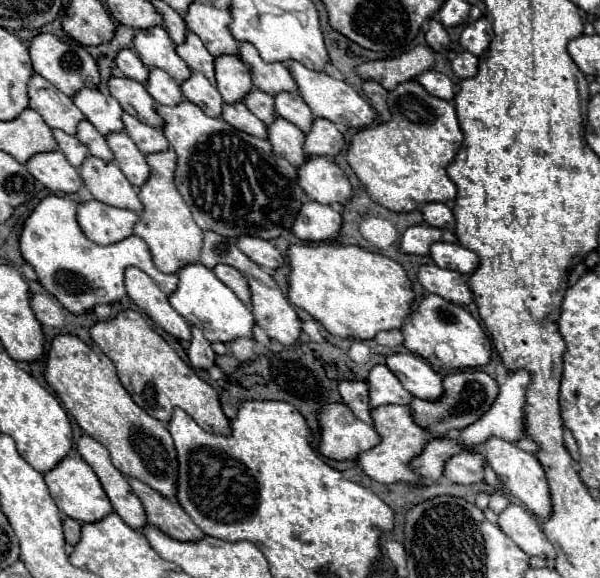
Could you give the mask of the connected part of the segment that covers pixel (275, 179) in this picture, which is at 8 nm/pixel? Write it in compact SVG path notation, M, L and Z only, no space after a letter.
M191 101L175 107L161 105L157 113L165 119L163 133L177 153L177 191L203 231L215 231L227 239L249 235L271 241L283 229L291 229L305 193L297 183L297 167L275 155L267 139L243 133L223 117L207 117Z

